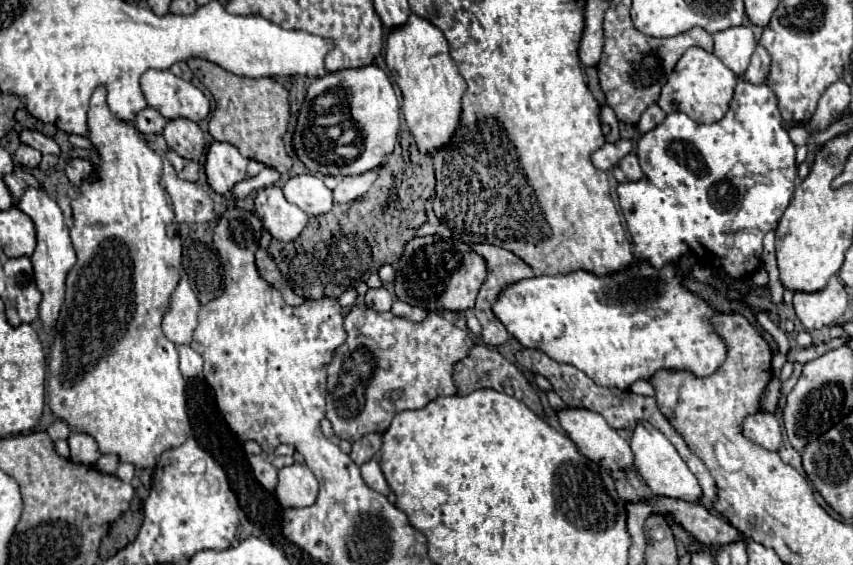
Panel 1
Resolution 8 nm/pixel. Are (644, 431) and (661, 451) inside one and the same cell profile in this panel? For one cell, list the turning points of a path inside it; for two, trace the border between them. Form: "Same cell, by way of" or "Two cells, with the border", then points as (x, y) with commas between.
Same cell, by way of (649, 444)

